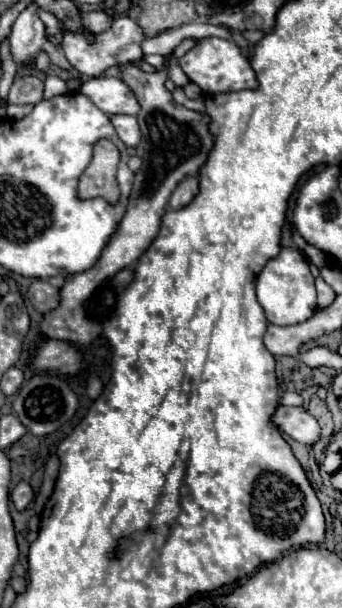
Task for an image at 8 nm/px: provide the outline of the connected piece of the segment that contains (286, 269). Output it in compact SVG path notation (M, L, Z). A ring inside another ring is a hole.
M283 247L281 253L263 267L257 275L257 301L261 303L267 321L273 325L297 325L313 317L315 285L309 263L301 251Z

